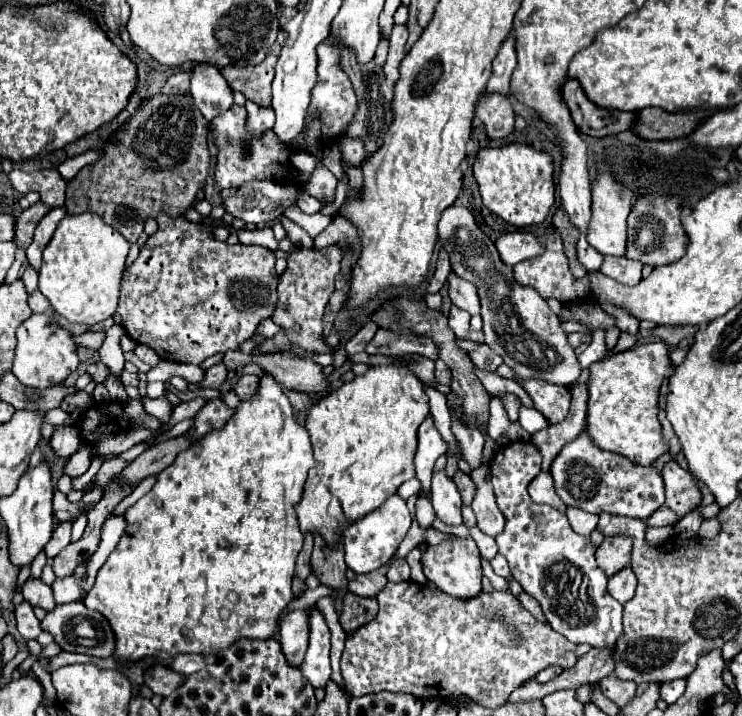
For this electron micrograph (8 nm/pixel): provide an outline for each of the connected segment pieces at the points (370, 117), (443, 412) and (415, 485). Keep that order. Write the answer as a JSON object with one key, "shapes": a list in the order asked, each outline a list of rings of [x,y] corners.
{"shapes":[[[[346,46],[340,48],[340,66],[342,70],[348,74],[348,78],[352,80],[352,86],[354,86],[354,92],[356,92],[356,98],[358,98],[358,110],[346,130],[346,134],[350,138],[358,138],[364,142],[364,148],[366,148],[366,158],[372,156],[384,142],[384,134],[392,122],[392,98],[394,98],[394,90],[392,86],[386,84],[386,76],[384,76],[384,70],[380,66],[376,66],[374,62],[368,62],[368,64],[360,64],[356,60],[356,54],[352,50],[348,50]]],[[[426,386],[426,394],[430,398],[430,414],[434,414],[434,422],[436,422],[436,428],[440,430],[440,434],[446,438],[448,442],[448,450],[454,448],[454,434],[450,430],[450,410],[446,406],[446,396],[436,390],[436,388],[430,388]]],[[[412,478],[412,480],[408,480],[408,482],[404,482],[400,488],[398,488],[398,496],[400,498],[408,498],[408,496],[414,496],[414,494],[418,494],[420,492],[420,482],[416,480],[416,478]]]]}

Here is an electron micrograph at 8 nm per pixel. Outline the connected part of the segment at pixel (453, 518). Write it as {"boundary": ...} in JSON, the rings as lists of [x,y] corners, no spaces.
{"boundary":[[[444,470],[432,472],[432,506],[442,522],[462,524],[460,492],[456,490],[456,484],[452,482],[452,478],[446,476]]]}

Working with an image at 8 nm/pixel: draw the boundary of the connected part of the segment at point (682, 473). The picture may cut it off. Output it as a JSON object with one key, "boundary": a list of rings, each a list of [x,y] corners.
{"boundary":[[[670,460],[662,468],[662,478],[666,486],[666,506],[674,510],[680,518],[700,506],[702,494],[698,482],[688,470],[680,468],[674,460]]]}

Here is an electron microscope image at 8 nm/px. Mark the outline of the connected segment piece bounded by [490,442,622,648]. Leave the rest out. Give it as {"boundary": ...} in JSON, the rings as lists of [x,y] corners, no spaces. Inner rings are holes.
{"boundary":[[[510,442],[502,446],[490,462],[490,482],[494,488],[498,508],[506,518],[506,526],[502,534],[494,538],[498,552],[508,560],[512,578],[522,586],[524,592],[528,592],[532,598],[538,600],[548,624],[556,632],[564,634],[574,644],[586,642],[594,648],[612,648],[618,636],[622,634],[622,604],[614,600],[606,590],[608,576],[596,564],[596,558],[594,558],[596,546],[592,544],[592,540],[588,536],[576,534],[566,514],[554,510],[552,506],[536,504],[528,496],[526,488],[530,480],[540,472],[540,462],[542,462],[542,456],[532,442]]]}

